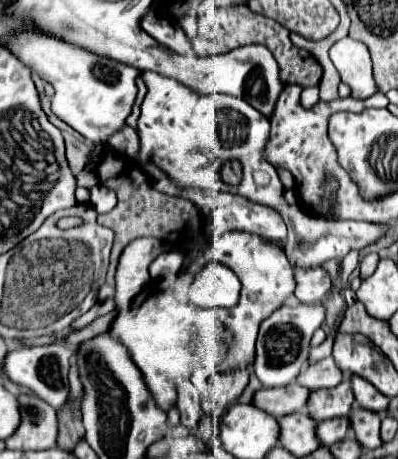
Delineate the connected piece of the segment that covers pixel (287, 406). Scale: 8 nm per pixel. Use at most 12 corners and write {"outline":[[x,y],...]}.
{"outline":[[262,389],[252,403],[278,419],[306,411],[310,389]]}

